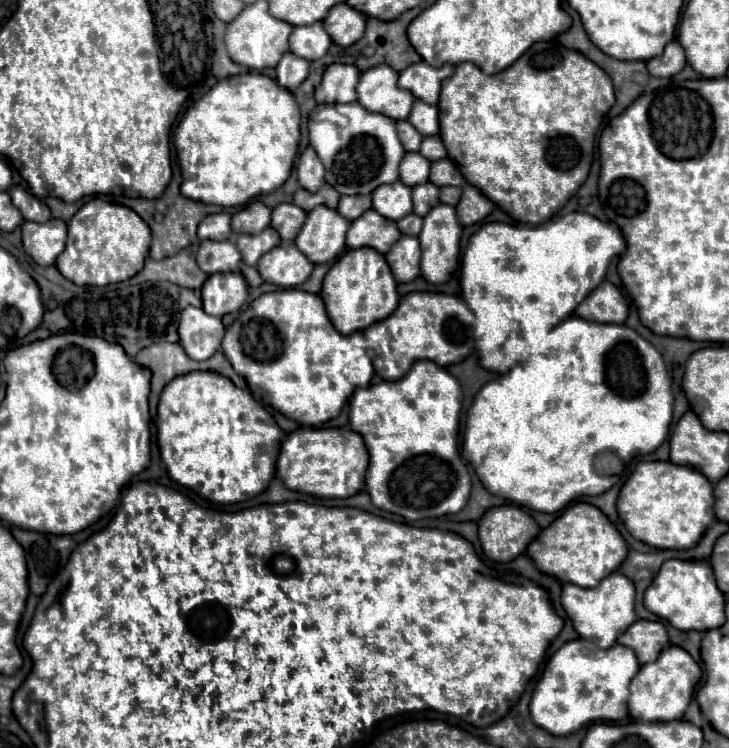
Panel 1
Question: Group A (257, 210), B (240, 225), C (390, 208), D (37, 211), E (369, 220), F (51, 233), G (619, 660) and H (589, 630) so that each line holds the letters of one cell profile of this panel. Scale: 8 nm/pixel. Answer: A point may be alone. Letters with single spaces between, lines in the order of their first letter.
A B
C
D
E
F
G
H

